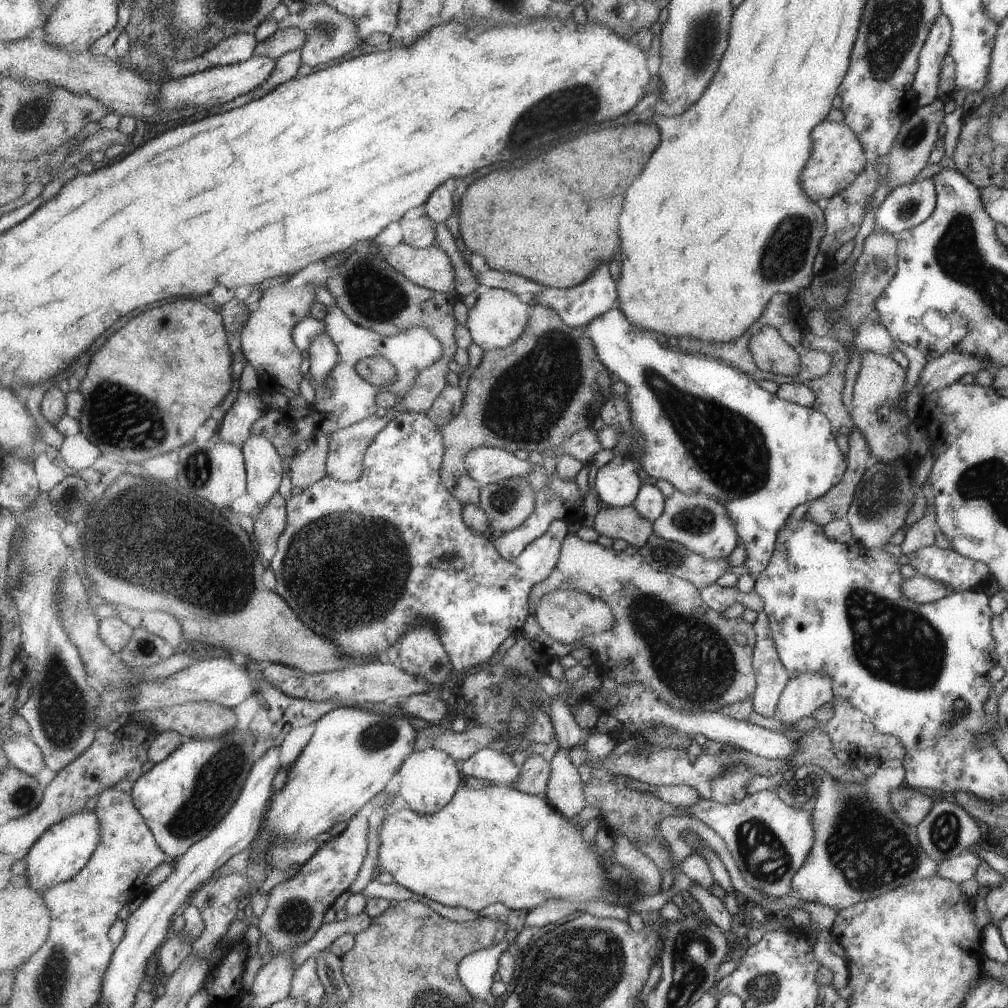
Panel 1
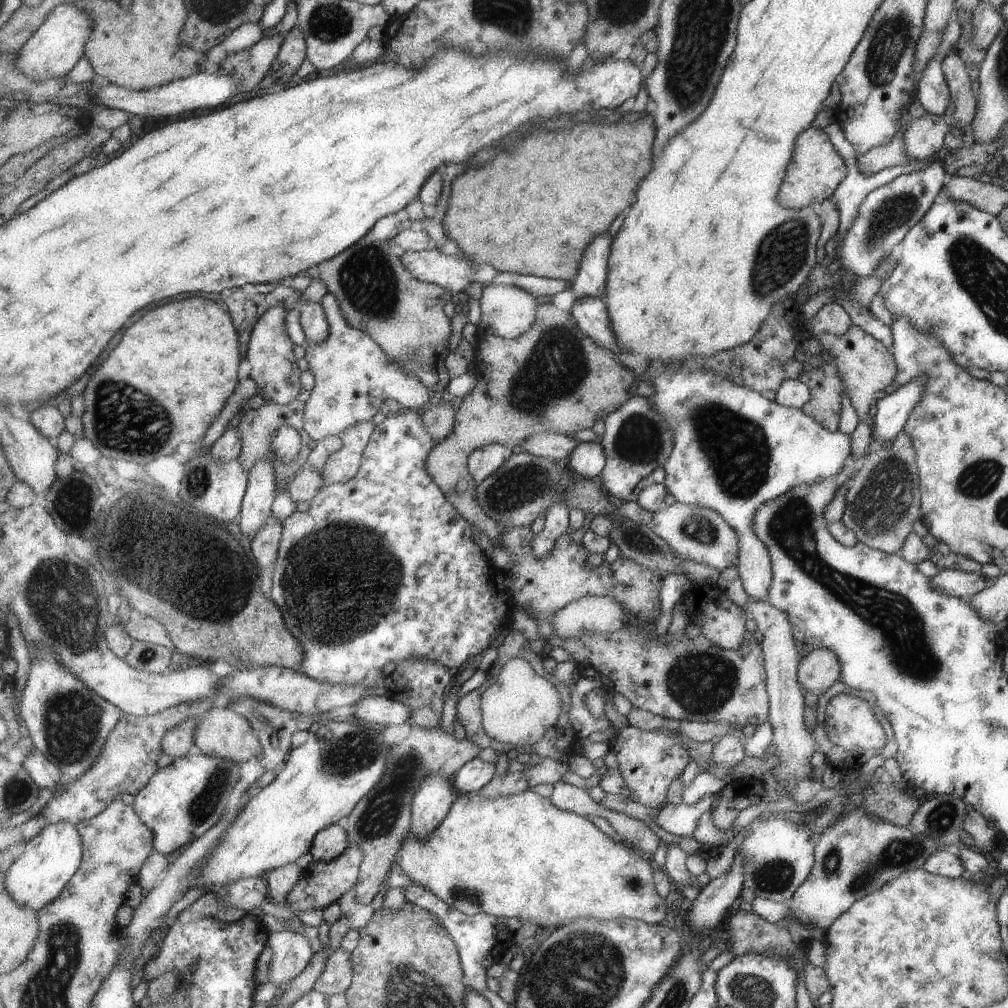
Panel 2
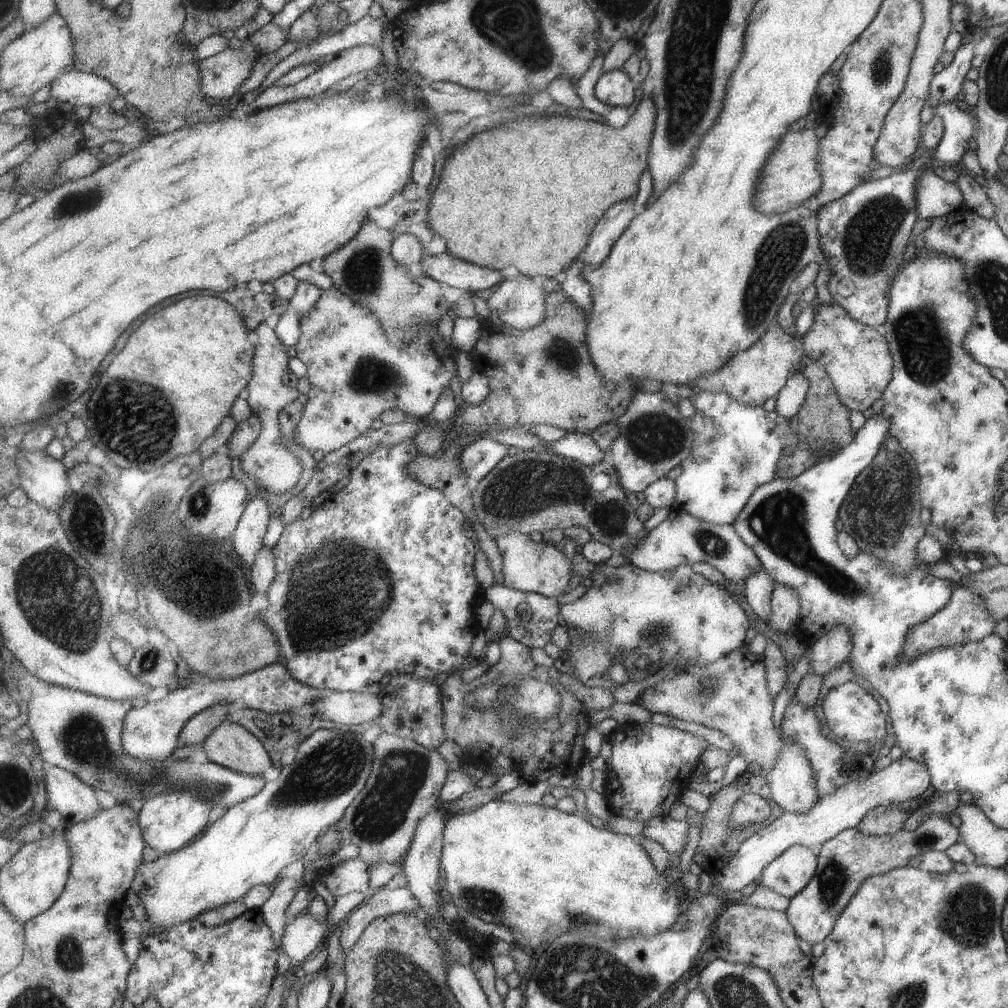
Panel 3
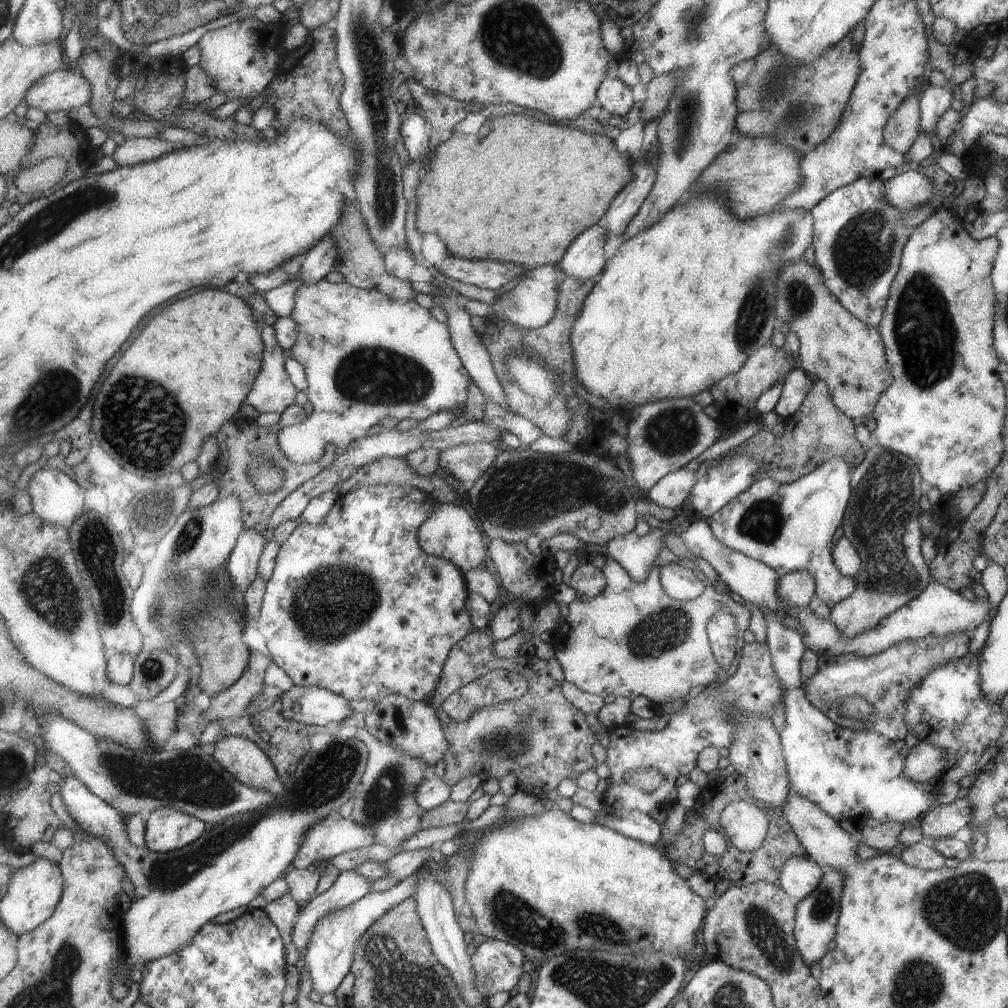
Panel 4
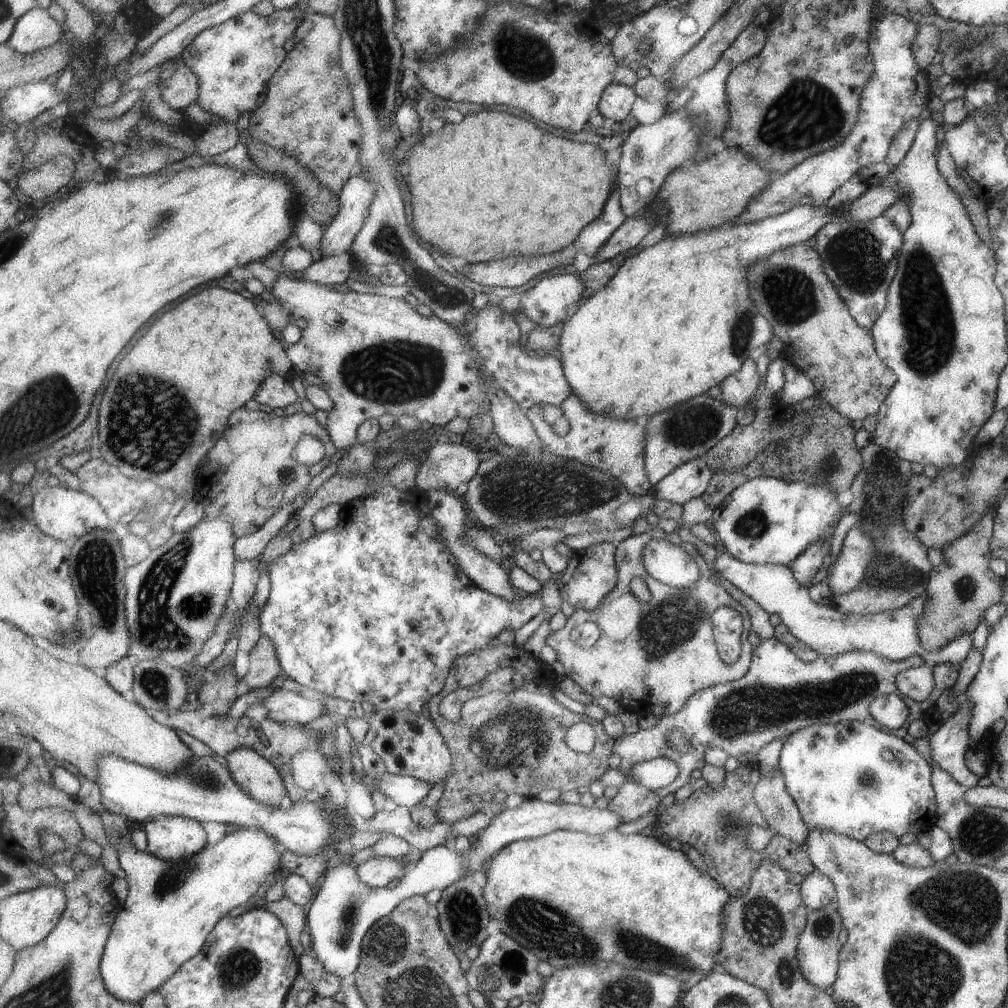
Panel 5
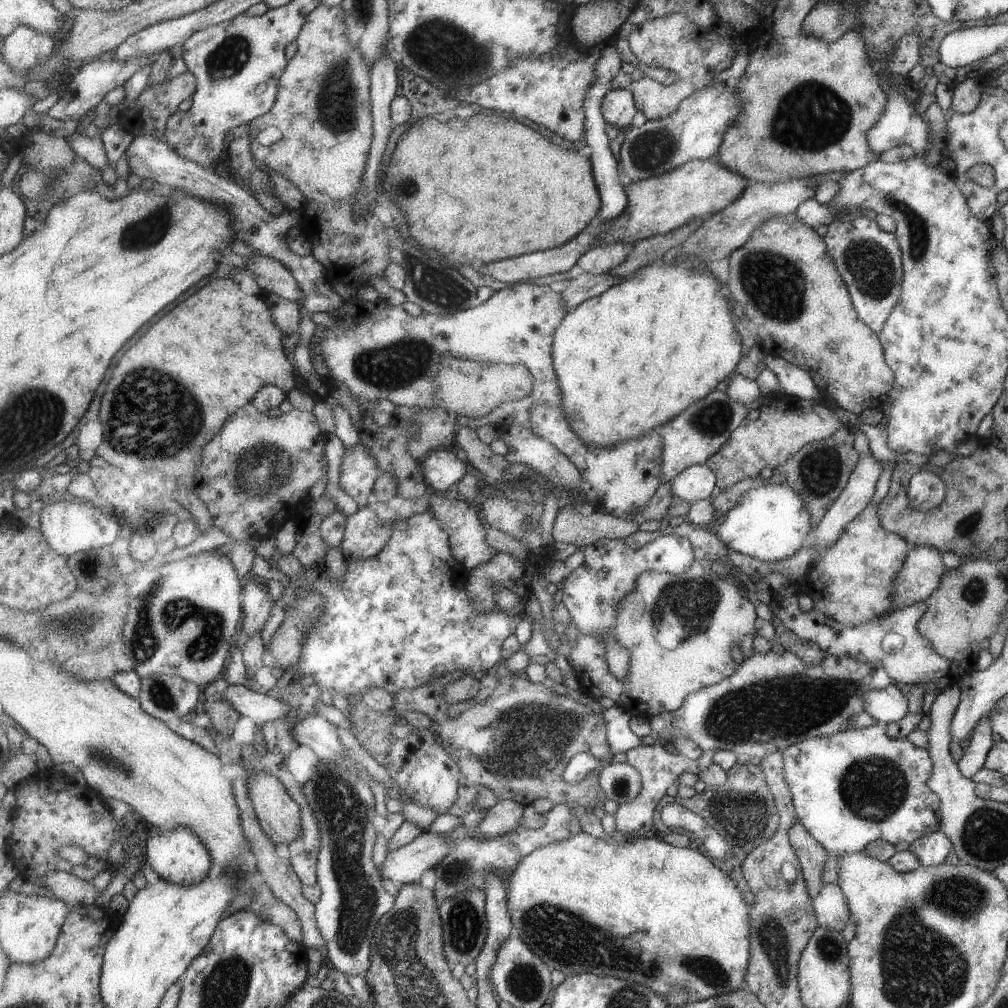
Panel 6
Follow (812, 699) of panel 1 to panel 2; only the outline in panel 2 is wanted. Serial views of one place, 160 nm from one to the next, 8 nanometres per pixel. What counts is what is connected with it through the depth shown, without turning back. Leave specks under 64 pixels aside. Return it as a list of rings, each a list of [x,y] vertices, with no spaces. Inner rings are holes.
[[[827,648],[813,650],[798,663],[797,680],[805,692],[820,695],[839,679],[841,668],[835,654]]]

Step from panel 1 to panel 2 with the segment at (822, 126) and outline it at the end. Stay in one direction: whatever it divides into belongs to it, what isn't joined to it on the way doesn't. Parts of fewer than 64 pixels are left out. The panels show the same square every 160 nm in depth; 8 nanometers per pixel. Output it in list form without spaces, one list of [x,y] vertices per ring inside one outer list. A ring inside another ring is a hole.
[[[807,128],[807,132],[801,132],[799,140],[795,140],[795,154],[791,156],[791,164],[787,166],[787,174],[783,176],[783,188],[779,188],[777,201],[781,207],[789,209],[809,207],[811,203],[820,204],[831,198],[846,172],[844,160],[833,149],[827,134],[822,130]]]

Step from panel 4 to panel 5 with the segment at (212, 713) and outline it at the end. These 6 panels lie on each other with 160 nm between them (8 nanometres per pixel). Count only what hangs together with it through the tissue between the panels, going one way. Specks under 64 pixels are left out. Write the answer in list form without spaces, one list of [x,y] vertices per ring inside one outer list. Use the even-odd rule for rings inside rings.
[[[263,635],[251,652],[251,664],[241,678],[249,685],[249,691],[269,686],[277,676],[284,674],[275,643]]]

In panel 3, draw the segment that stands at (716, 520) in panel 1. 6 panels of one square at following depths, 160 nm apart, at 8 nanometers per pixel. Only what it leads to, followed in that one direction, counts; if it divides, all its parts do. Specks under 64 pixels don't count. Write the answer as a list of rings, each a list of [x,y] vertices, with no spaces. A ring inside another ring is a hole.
[[[671,509],[668,517],[655,527],[645,538],[637,544],[637,550],[623,555],[630,563],[650,572],[662,572],[675,570],[683,564],[692,566],[696,562],[707,563],[721,572],[728,582],[742,584],[745,580],[762,570],[758,556],[748,546],[734,525],[721,525],[711,523],[695,516],[689,512]]]

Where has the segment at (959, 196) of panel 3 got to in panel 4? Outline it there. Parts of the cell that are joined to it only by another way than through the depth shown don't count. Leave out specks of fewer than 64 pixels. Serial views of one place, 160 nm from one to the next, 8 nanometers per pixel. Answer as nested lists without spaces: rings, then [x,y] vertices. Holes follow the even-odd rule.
[[[906,168],[887,179],[884,184],[884,198],[902,212],[925,204],[934,191],[930,179],[919,170],[911,171]]]

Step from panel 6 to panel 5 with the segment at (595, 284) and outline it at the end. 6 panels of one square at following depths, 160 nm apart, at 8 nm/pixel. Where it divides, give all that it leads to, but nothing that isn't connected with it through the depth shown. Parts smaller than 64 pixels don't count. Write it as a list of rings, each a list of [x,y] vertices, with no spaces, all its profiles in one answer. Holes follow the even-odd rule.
[[[580,273],[545,277],[521,298],[517,311],[539,326],[552,327],[569,318],[570,308],[584,301],[585,291]]]

